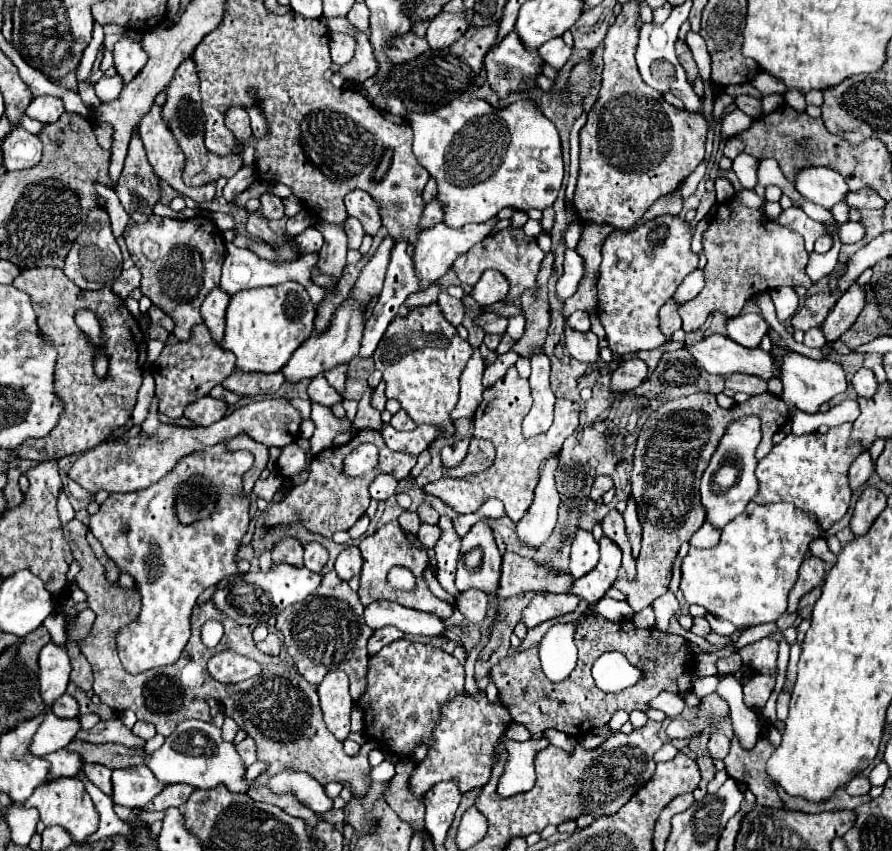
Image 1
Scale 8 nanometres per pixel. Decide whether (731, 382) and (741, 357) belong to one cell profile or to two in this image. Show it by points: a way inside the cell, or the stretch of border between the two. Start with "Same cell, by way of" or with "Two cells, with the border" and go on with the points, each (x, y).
Two cells, with the border (727, 376), (733, 374), (757, 375), (758, 377), (765, 379), (767, 382)

